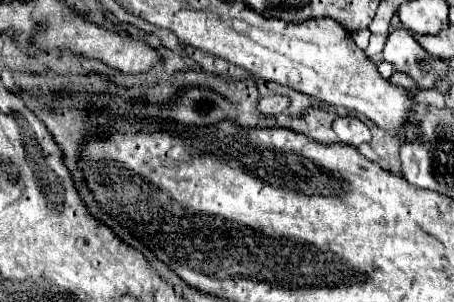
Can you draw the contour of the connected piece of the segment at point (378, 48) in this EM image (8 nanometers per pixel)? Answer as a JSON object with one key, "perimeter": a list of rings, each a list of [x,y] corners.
{"perimeter":[[[371,35],[368,47],[365,51],[368,57],[379,54],[382,52],[384,48],[385,41],[387,39],[387,35]]]}

